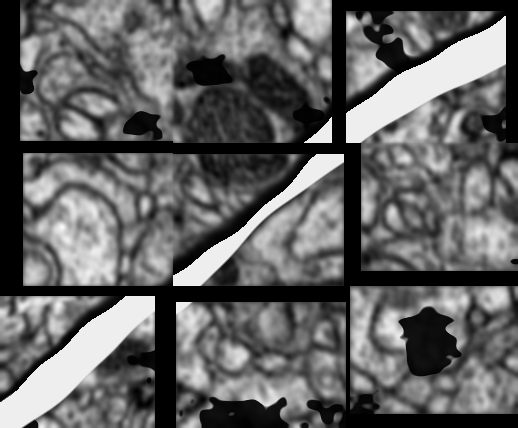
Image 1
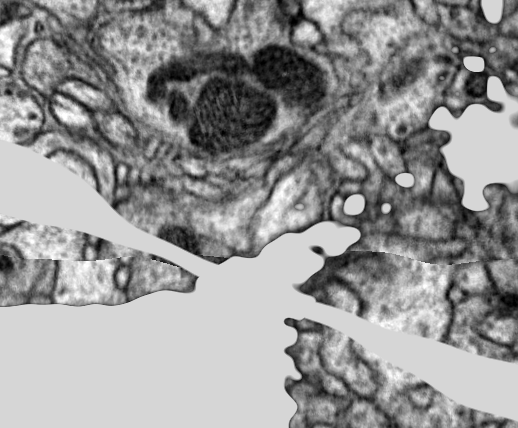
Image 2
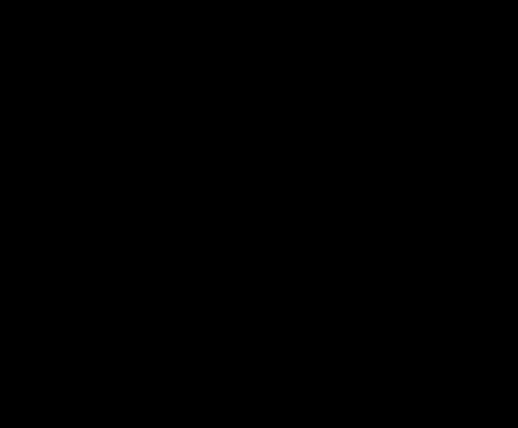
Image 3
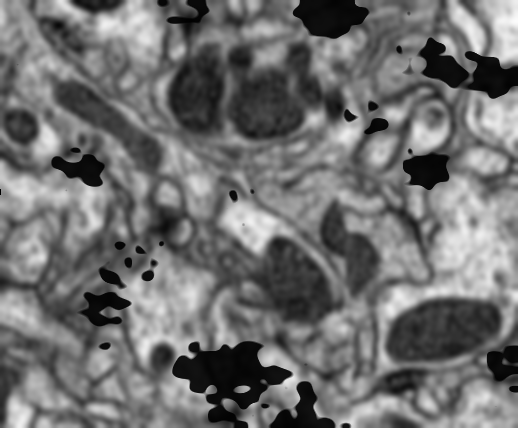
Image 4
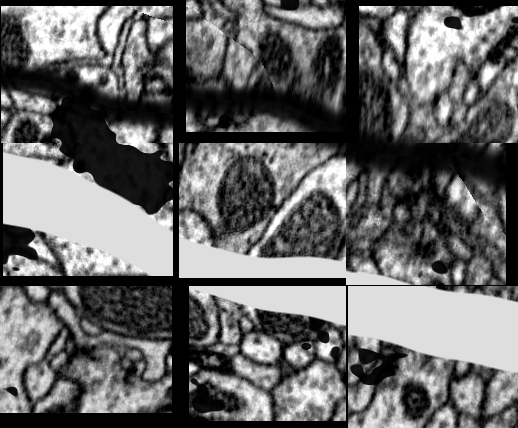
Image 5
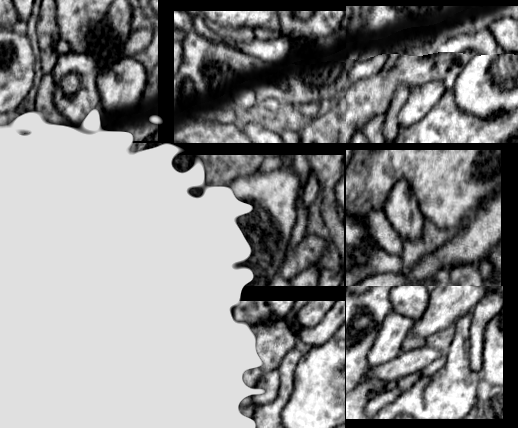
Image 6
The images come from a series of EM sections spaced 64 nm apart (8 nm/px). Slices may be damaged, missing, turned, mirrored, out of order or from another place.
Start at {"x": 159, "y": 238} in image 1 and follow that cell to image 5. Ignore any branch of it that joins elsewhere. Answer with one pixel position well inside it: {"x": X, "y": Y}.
{"x": 242, "y": 179}

